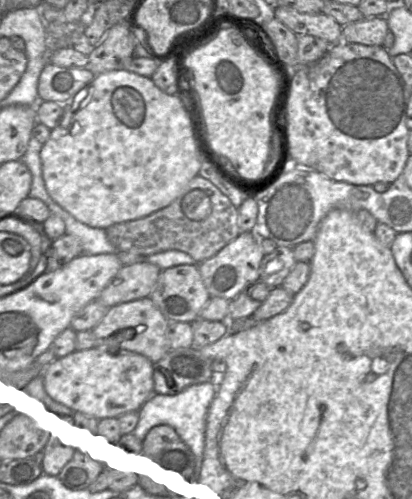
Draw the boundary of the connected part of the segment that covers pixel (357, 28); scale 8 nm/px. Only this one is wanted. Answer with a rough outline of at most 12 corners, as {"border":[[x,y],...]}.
{"border":[[386,16],[364,18],[342,27],[350,43],[383,46]]}

